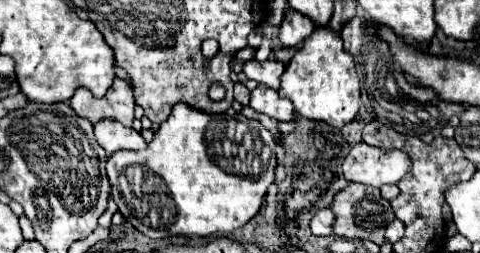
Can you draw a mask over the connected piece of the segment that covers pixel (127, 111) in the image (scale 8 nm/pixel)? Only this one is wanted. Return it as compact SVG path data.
M115 79L115 85L103 99L91 97L87 89L77 89L71 99L71 107L79 117L91 121L93 125L103 119L115 119L125 127L131 127L135 101L131 97L131 85L127 85L123 79Z

